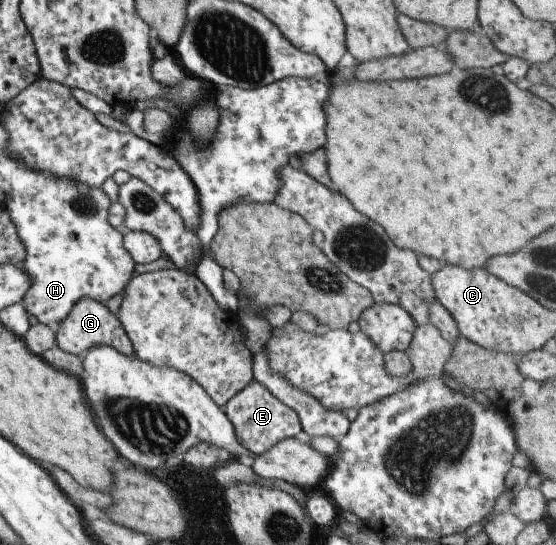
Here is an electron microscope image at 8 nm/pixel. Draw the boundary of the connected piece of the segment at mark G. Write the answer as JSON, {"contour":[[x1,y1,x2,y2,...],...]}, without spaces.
{"contour":[[80,298,78,302,74,302,70,312,58,322,54,336,58,348,68,354,74,354,74,356,82,357,90,346,96,346,96,344,110,346,110,348,118,350,120,354,133,354,131,342,128,340,122,324,118,322,117,316,112,314,102,302,96,302,94,298]]}

